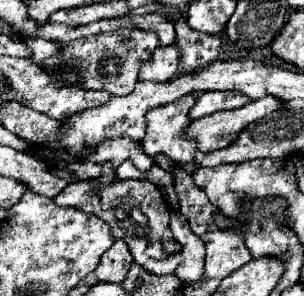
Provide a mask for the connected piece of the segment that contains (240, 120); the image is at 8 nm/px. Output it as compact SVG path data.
M264 96L260 100L252 100L242 108L214 112L194 120L188 136L194 136L194 140L198 142L198 150L202 152L218 150L232 144L250 122L256 122L272 112L284 110L286 102L276 100L274 96Z

